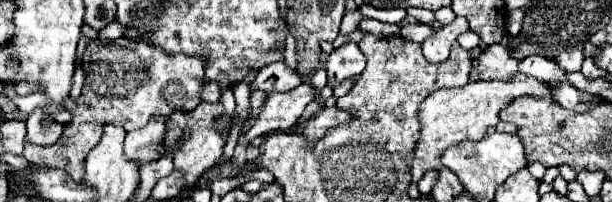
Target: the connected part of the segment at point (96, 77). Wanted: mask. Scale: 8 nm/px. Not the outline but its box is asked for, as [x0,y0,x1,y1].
[23,39,205,181]

